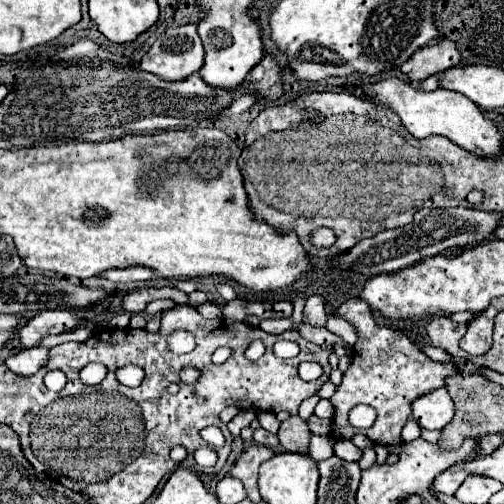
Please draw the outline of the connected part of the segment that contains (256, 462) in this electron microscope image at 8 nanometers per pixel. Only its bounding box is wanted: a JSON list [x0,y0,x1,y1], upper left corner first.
[230,445,274,503]

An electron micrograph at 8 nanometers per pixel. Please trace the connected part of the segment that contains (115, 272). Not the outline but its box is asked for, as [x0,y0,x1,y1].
[102,267,156,283]

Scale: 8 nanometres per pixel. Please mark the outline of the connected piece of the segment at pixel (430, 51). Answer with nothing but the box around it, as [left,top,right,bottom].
[400,39,460,83]

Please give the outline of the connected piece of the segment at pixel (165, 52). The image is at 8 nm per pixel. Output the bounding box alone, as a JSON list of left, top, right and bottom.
[140,23,204,81]

